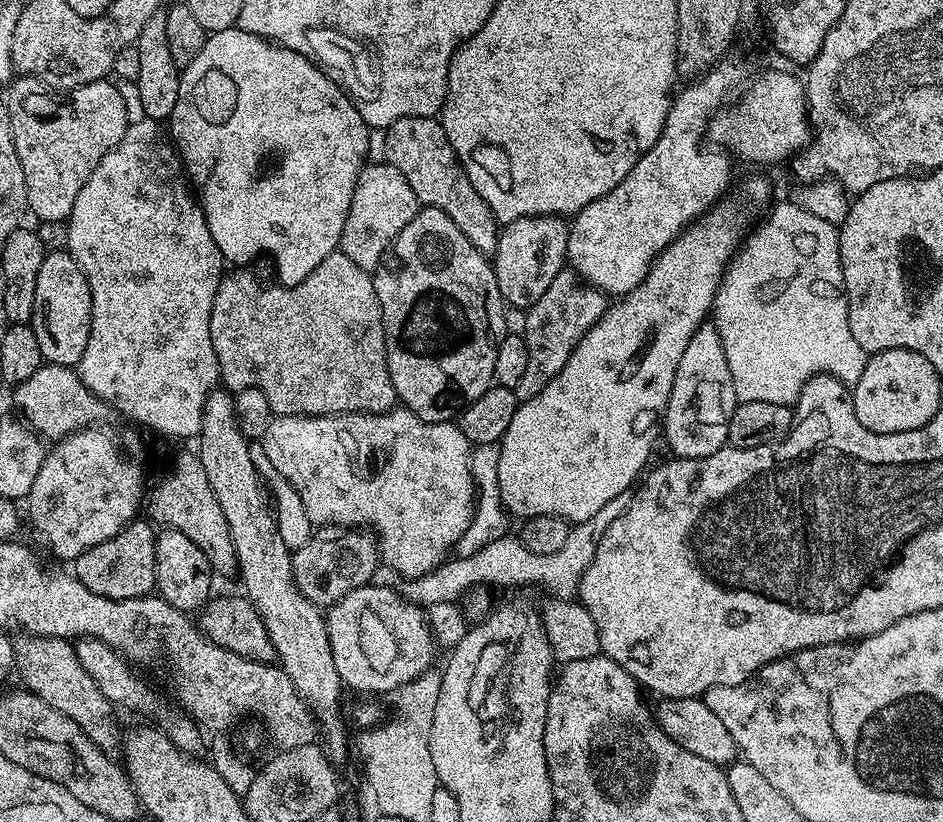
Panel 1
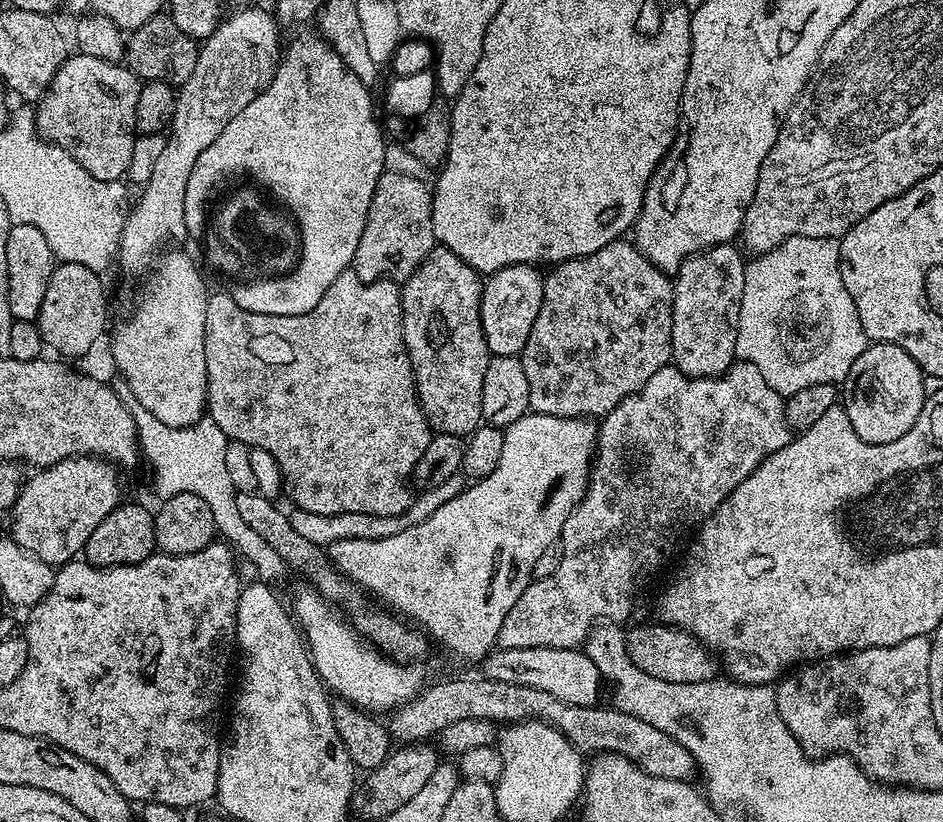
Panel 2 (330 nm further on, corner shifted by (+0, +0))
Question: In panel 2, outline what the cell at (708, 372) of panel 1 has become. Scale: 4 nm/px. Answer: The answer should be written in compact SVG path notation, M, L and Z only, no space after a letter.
M729 242L719 244L713 248L707 248L705 252L694 256L689 256L674 280L674 291L672 293L672 359L671 363L682 374L691 376L693 380L710 380L713 378L723 377L724 373L732 367L738 356L736 339L740 333L740 307L742 306L742 294L744 293L744 269L746 267L745 257L740 257L741 249L735 243Z

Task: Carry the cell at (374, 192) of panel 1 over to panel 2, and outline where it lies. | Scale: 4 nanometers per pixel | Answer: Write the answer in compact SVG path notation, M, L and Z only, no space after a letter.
M385 171L378 178L378 186L374 190L374 198L370 202L370 210L366 218L366 226L362 230L362 238L358 238L358 250L354 250L351 271L362 278L362 282L375 280L395 280L403 282L418 270L422 261L437 247L438 241L432 225L432 192L424 180L408 176L402 172Z

